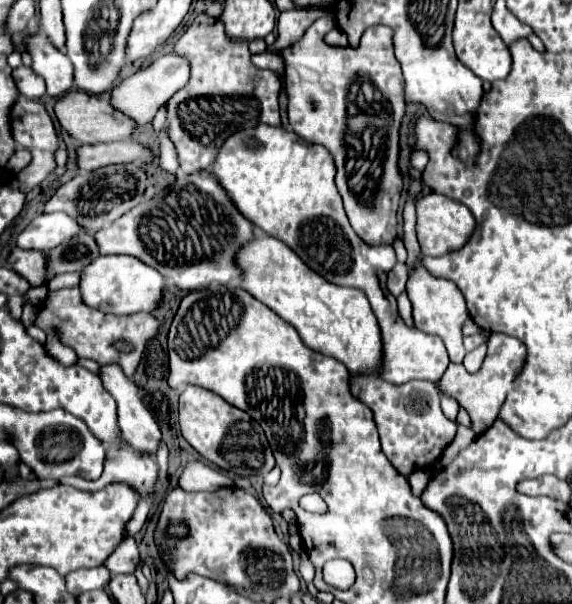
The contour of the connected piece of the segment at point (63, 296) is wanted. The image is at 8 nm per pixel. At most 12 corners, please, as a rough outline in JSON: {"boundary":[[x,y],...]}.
{"boundary":[[79,288],[49,292],[35,326],[77,358],[131,378],[157,334],[151,314],[103,314]]}

